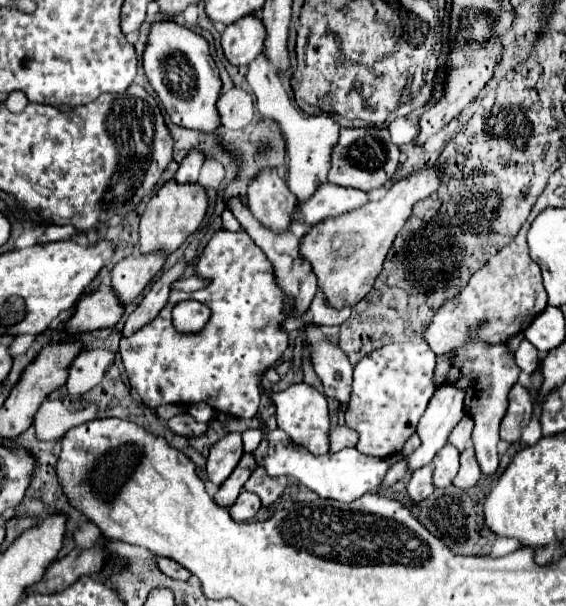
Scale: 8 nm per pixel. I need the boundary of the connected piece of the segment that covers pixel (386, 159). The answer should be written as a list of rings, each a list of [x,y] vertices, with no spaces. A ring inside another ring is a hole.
[[[341,127],[339,141],[331,153],[331,171],[327,179],[333,185],[371,191],[375,187],[381,187],[385,181],[393,177],[397,163],[399,163],[399,147],[391,143],[387,129],[377,129],[377,127],[345,129]]]

